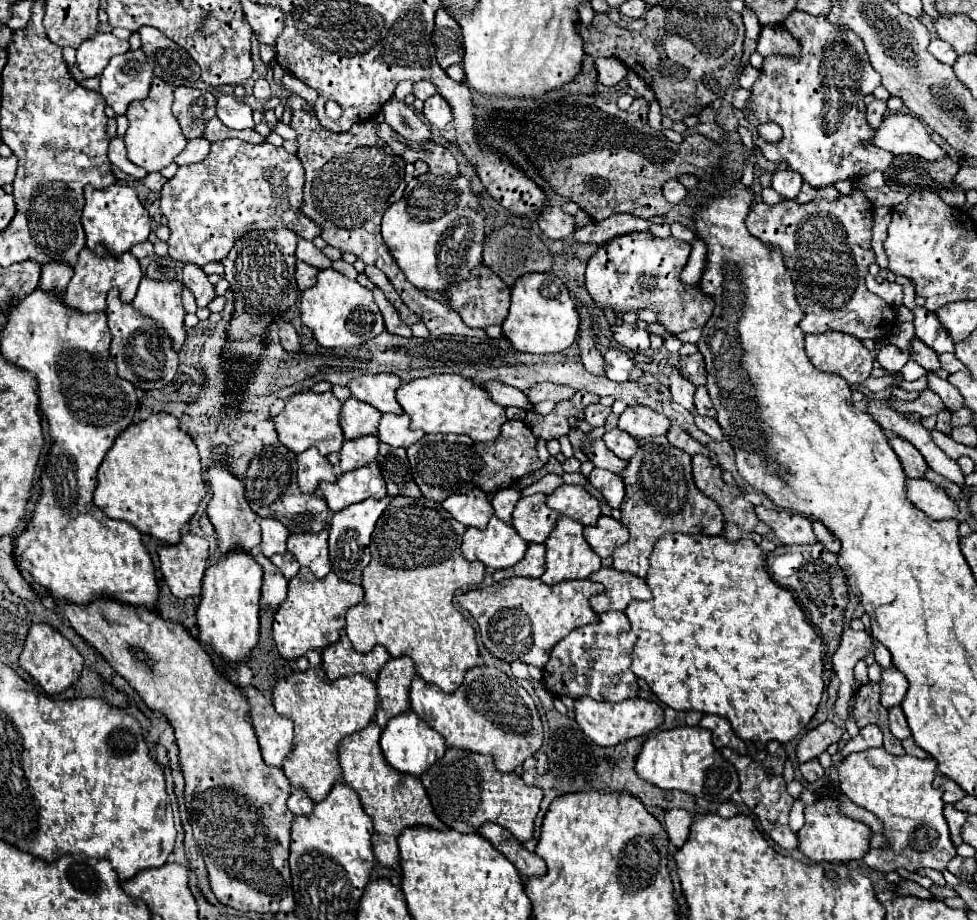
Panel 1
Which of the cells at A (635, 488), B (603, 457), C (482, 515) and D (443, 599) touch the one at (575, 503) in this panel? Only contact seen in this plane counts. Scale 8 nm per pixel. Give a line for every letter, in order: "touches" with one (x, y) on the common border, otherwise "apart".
A: apart
B: apart
C: apart
D: apart

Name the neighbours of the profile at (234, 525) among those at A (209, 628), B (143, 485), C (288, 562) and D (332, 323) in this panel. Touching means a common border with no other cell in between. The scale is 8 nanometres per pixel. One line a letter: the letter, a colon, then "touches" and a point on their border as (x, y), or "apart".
A: touches (237, 549)
B: touches (206, 480)
C: apart
D: apart

